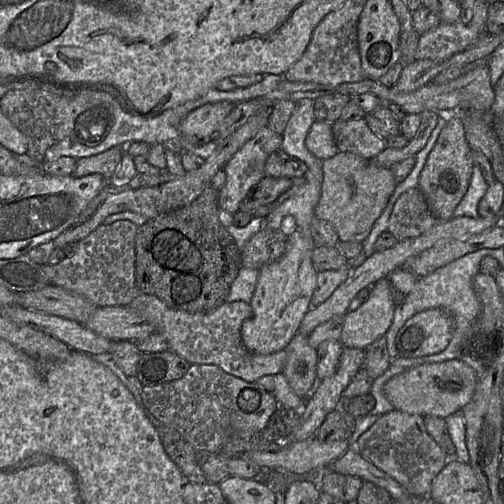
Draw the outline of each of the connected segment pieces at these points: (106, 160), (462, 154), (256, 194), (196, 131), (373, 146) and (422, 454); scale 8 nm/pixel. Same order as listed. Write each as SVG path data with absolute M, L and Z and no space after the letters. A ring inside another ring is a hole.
M112 147L100 154L80 158L76 161L72 176L80 178L91 174L101 174L109 182L123 156L123 147Z
M454 112L450 113L449 120L427 157L418 183L432 215L438 221L454 217L457 205L467 192L473 166L472 148L466 140L462 121Z
M264 176L242 200L239 211L266 218L277 206L295 195L306 183L304 176L275 178Z
M230 102L207 103L192 110L179 123L179 134L192 145L208 143L216 138L219 126L235 105Z
M365 118L338 120L332 125L338 151L351 152L365 159L373 159L388 148L386 140L369 128Z
M394 409L379 417L356 441L354 448L394 478L411 496L429 496L432 482L449 458L426 431L424 417Z

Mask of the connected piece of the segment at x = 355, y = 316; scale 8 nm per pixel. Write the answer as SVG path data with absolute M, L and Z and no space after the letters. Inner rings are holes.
M384 277L370 287L368 299L359 308L348 311L344 315L340 337L342 345L366 349L375 340L387 333L393 320L395 307L389 277Z

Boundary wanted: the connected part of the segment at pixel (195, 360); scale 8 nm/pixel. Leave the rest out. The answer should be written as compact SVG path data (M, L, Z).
M140 294L129 305L147 322L152 324L156 332L163 334L168 341L169 349L192 364L210 364L220 367L223 371L239 377L247 382L256 382L265 375L276 375L282 372L286 361L286 352L283 350L268 354L255 354L246 349L241 339L241 326L244 320L252 315L252 307L244 301L225 302L209 313L188 313L168 307L162 300L154 295Z

